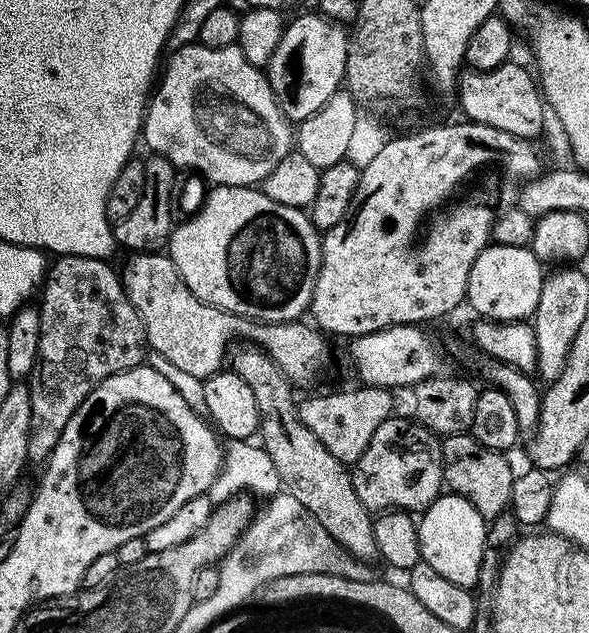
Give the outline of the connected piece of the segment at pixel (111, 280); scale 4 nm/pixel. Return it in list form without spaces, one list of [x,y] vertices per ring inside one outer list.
[[[59,255],[50,262],[49,268],[45,274],[45,280],[41,286],[41,294],[43,298],[37,301],[39,314],[41,315],[41,343],[39,344],[39,363],[35,366],[34,373],[29,378],[29,388],[31,390],[31,434],[29,435],[29,447],[27,448],[28,458],[46,459],[51,456],[53,447],[57,447],[57,443],[61,439],[61,431],[65,431],[65,423],[69,423],[69,419],[73,419],[73,411],[77,411],[77,407],[81,407],[81,403],[86,399],[99,384],[105,379],[109,379],[109,375],[117,375],[126,369],[132,369],[135,365],[140,364],[144,360],[143,349],[145,350],[145,327],[141,323],[141,315],[137,315],[137,311],[133,307],[127,297],[126,291],[123,289],[122,276],[101,257],[82,257],[81,255]]]

